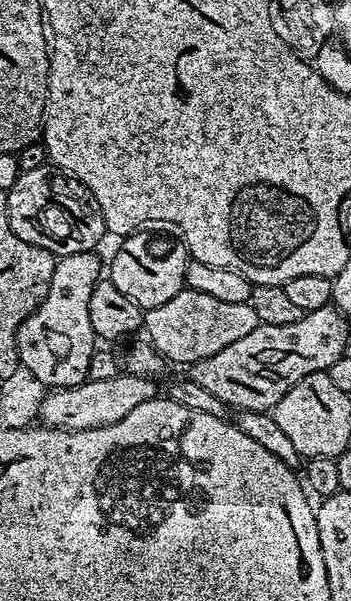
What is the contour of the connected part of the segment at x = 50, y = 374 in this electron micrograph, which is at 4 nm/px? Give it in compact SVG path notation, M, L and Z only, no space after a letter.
M95 252L75 253L59 258L54 267L54 279L50 279L50 291L46 291L46 299L28 318L20 324L16 332L16 342L20 352L20 364L34 373L46 387L57 389L72 388L88 380L90 355L98 348L98 338L94 327L90 327L90 295L94 295L94 287L102 279L102 265Z

